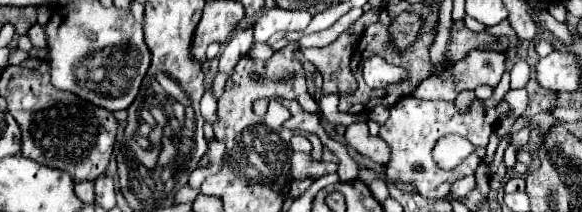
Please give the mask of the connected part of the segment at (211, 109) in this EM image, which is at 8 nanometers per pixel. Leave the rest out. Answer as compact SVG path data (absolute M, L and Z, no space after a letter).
M209 85L203 93L201 99L201 115L207 123L215 123L217 121L217 99L213 95L213 85Z

